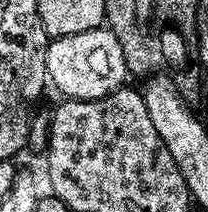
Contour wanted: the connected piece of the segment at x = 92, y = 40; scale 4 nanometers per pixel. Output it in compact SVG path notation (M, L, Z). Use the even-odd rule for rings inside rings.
M104 26L85 30L85 34L69 34L65 38L51 40L47 45L45 54L45 66L47 67L47 78L50 87L56 88L63 98L73 100L96 100L113 90L124 87L126 76L129 76L129 65L125 54L121 50L121 42L113 35L110 28Z

